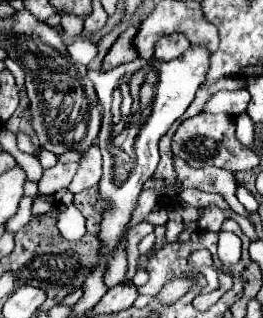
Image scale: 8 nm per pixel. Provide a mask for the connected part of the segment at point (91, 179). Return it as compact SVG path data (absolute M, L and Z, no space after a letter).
M92 146L88 154L80 160L78 168L68 190L73 194L96 185L102 176L102 154L98 146Z

